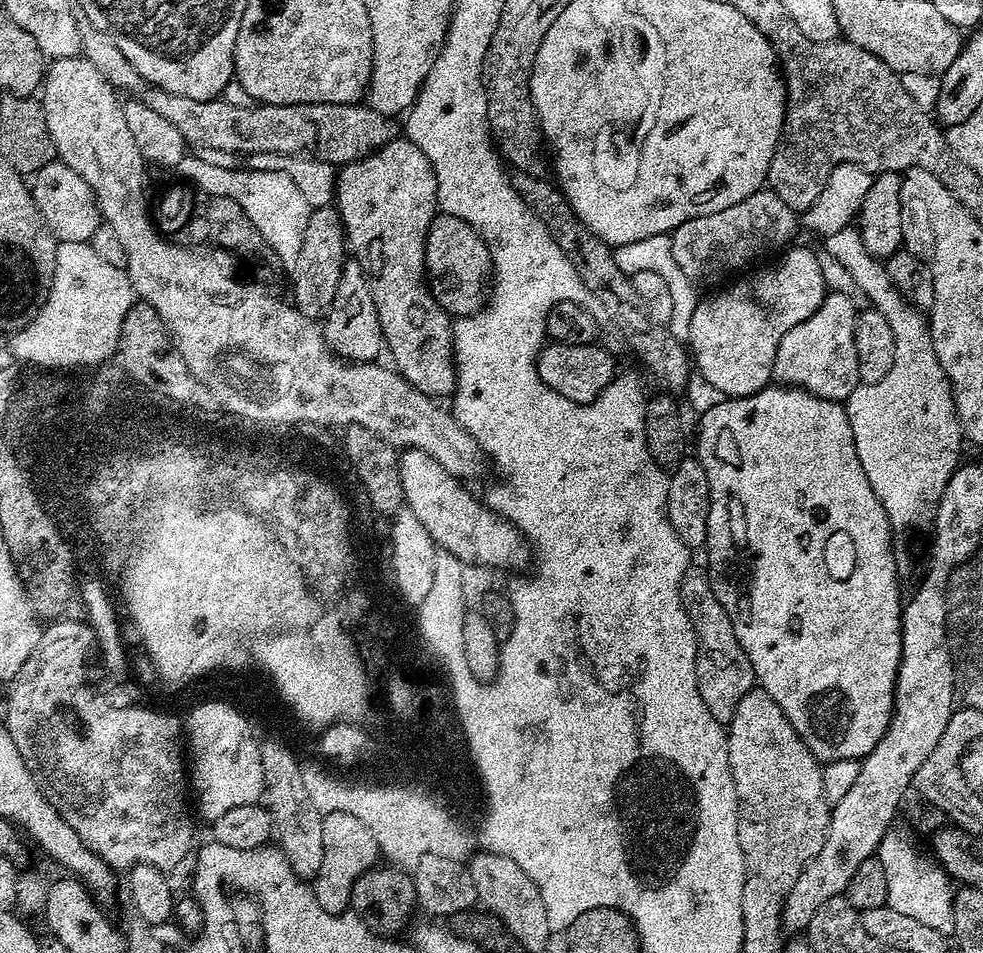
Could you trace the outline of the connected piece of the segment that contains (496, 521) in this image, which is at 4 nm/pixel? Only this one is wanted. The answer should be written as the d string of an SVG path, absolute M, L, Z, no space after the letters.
M406 448L399 453L399 458L400 477L407 511L412 512L414 518L418 518L418 522L422 522L422 526L426 526L437 549L444 549L450 554L454 554L455 558L458 558L465 566L481 564L484 568L520 568L516 570L527 569L524 568L527 564L529 567L534 553L528 541L524 539L524 535L509 520L499 519L495 512L489 510L483 499L476 497L475 500L464 489L467 487L446 470L442 470L442 466L438 466L438 462L434 462L434 458L430 458L430 454L417 448Z

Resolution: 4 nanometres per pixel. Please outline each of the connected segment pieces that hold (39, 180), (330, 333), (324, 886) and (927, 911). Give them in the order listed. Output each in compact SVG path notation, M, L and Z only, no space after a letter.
M59 158L35 172L30 180L30 191L38 214L42 214L46 226L57 241L87 244L102 223L94 190L86 186L86 178L82 178L82 174L74 174L74 170L70 170L70 166L63 164Z
M355 258L344 261L344 269L338 278L338 290L322 324L324 340L335 356L341 360L367 364L375 361L379 352L385 351L382 326L378 322L378 310L374 310L374 298L364 277L364 271Z
M325 812L322 822L322 866L318 866L318 874L311 881L310 887L318 906L330 914L338 914L349 907L352 899L354 882L371 868L377 867L382 853L374 834L354 814L345 812Z
M916 847L913 852L888 852L888 877L886 878L887 907L907 914L926 926L945 934L954 933L954 884L931 859L924 860L923 851Z

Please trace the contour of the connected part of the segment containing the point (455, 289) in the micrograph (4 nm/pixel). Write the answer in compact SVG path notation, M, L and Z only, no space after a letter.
M440 212L430 222L430 230L426 234L426 254L424 255L424 270L428 278L428 287L432 296L448 311L453 318L472 316L479 312L486 303L486 285L492 271L492 256L488 253L488 242L482 239L479 232L471 224L462 222L462 218L454 218L450 214Z

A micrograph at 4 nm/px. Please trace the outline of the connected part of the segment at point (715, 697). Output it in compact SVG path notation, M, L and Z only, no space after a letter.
M689 566L686 574L682 574L680 601L696 635L698 694L702 694L706 710L710 710L716 720L727 722L732 719L738 702L742 700L742 694L746 694L756 684L752 663L742 650L734 634L734 626L726 610L722 610L722 602L718 602L718 594L714 594L714 586L710 586L710 578L703 567Z

